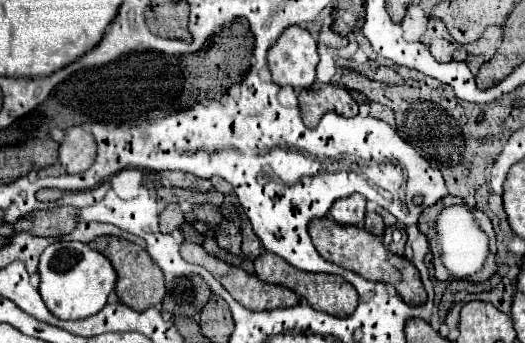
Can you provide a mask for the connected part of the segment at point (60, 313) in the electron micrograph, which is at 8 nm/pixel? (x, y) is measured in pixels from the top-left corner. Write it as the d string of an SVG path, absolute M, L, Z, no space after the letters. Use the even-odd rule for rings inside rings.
M56 241L48 245L40 257L40 295L52 315L58 319L84 319L96 315L108 299L108 293L114 291L118 275L112 263L102 257L94 247L80 241Z

